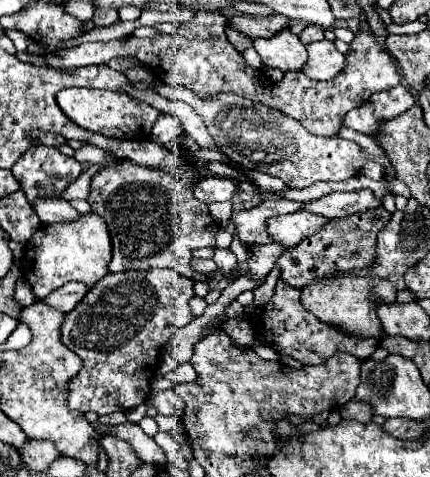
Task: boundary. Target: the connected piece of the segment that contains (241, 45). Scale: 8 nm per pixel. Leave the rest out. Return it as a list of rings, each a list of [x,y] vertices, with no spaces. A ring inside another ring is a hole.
[[[227,26],[227,30],[225,30],[225,36],[227,36],[227,40],[239,50],[239,52],[243,52],[247,46],[251,46],[251,40],[243,34],[243,32],[239,32],[239,30],[235,30],[233,26]]]

